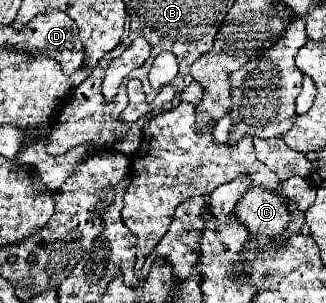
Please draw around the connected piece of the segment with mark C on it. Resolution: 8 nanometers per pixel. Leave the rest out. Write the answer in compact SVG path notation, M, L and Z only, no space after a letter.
M251 185L241 201L235 205L233 215L247 225L253 237L283 237L285 227L291 221L287 199L279 191L267 191Z

